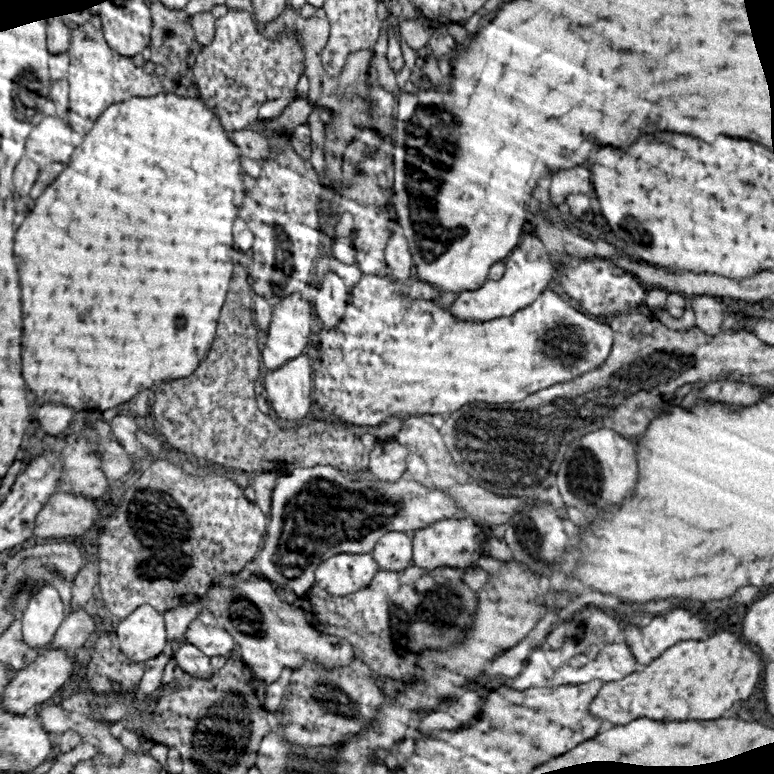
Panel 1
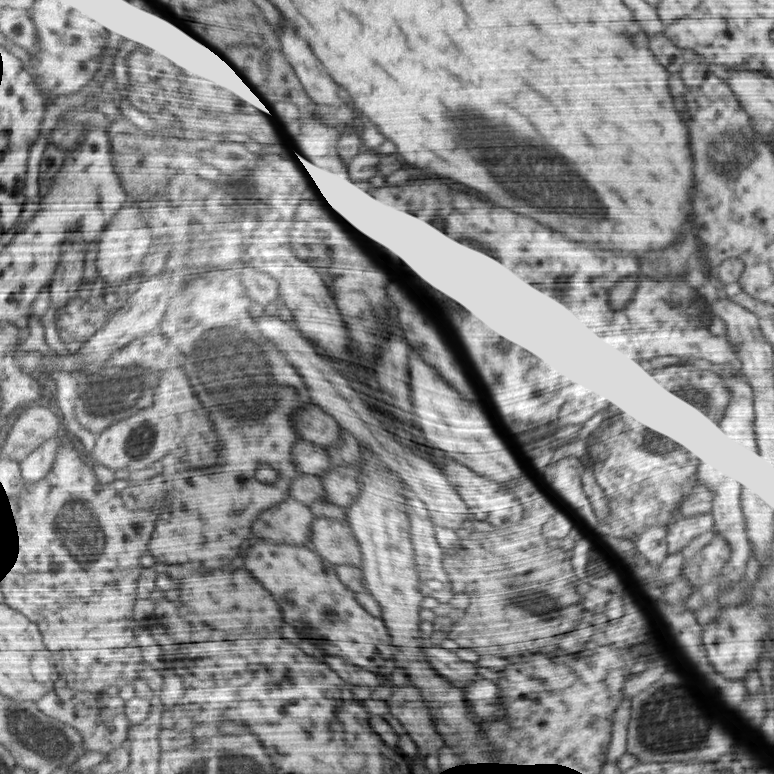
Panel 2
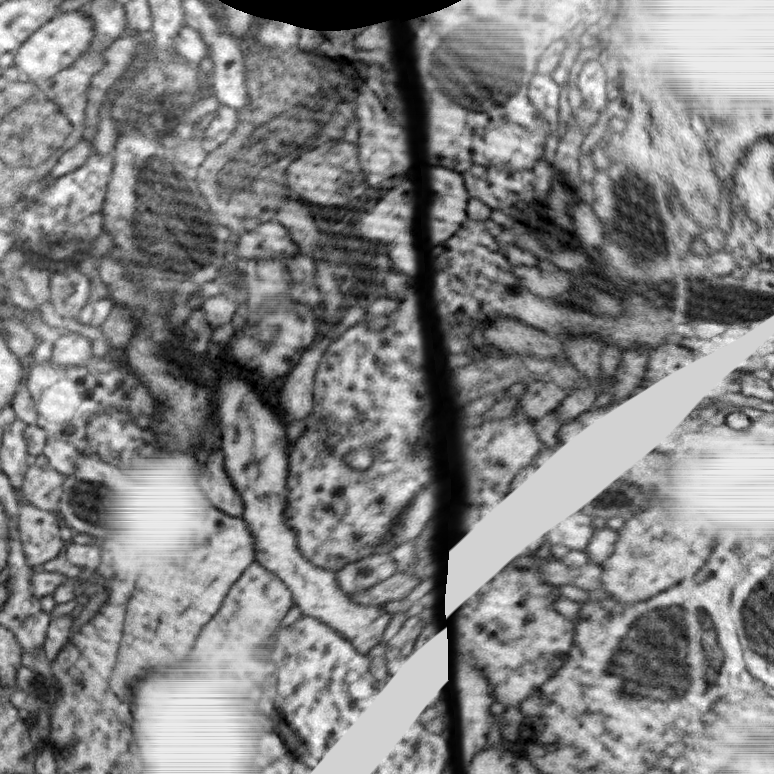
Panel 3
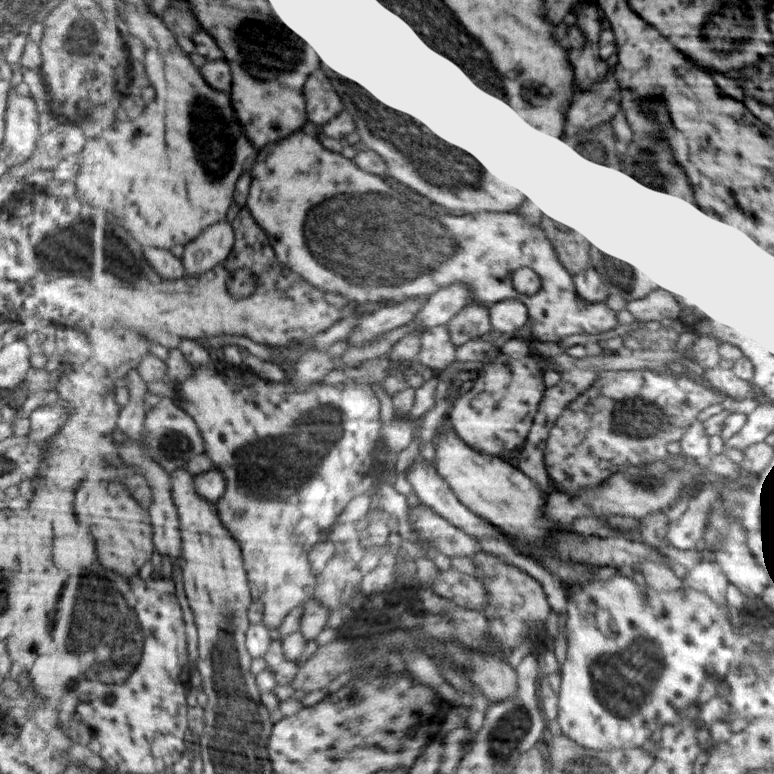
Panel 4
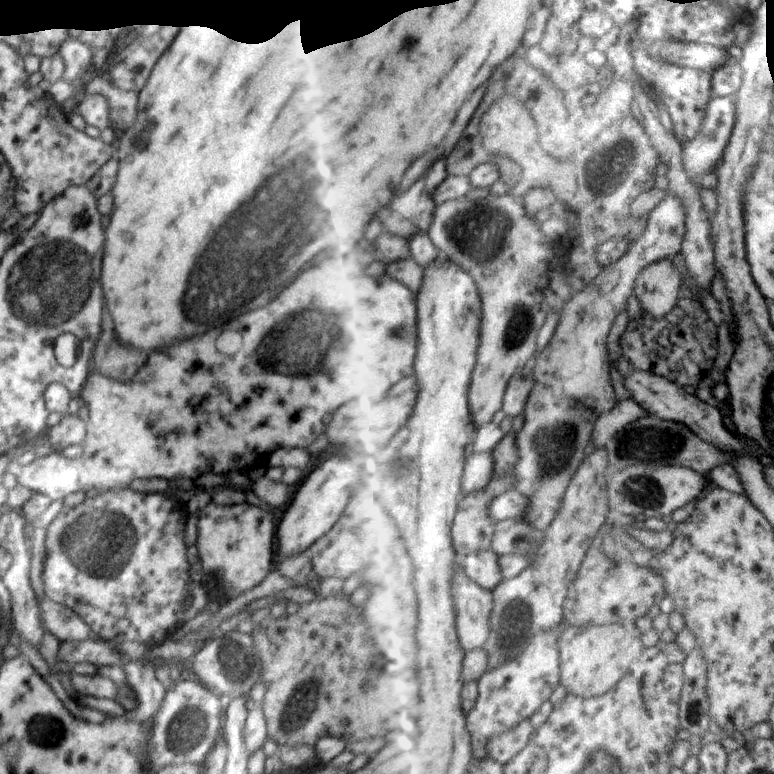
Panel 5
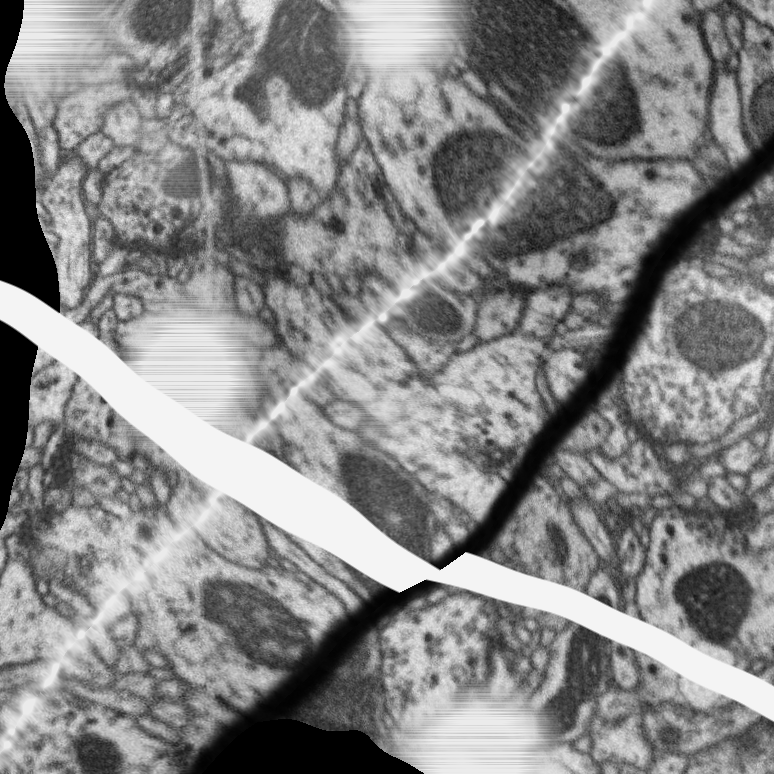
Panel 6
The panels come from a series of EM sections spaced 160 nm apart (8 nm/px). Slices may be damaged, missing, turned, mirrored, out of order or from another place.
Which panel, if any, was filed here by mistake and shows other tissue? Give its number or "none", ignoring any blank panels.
1

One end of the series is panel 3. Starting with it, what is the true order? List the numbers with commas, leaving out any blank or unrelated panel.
3, 4, 6, 5, 2

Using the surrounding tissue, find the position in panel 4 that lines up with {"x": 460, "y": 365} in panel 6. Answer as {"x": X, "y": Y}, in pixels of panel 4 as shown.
{"x": 307, "y": 409}

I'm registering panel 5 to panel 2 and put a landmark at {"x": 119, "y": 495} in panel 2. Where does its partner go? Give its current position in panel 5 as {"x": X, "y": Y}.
{"x": 675, "y": 532}

